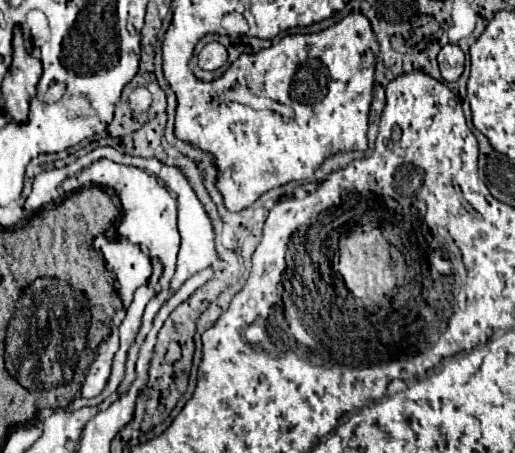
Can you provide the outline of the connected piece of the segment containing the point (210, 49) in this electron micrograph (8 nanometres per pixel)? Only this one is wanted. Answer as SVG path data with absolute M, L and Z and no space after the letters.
M209 42L209 44L203 46L203 50L199 52L197 58L199 58L199 66L203 70L217 70L217 68L221 68L225 64L227 50L219 42Z

